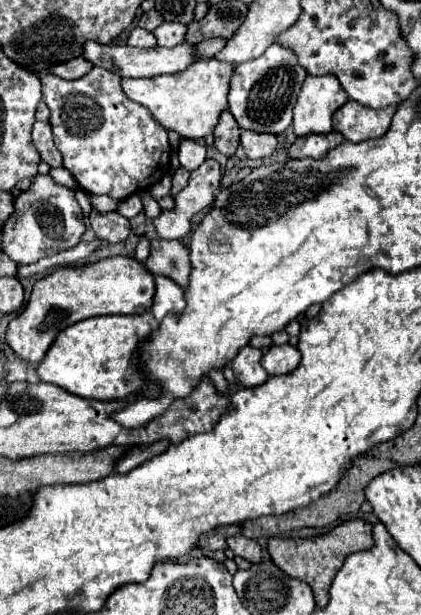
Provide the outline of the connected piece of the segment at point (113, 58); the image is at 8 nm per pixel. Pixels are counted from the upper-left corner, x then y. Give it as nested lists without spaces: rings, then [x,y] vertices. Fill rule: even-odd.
[[[86,42],[84,50],[82,50],[82,58],[88,60],[90,64],[106,68],[122,78],[146,78],[146,76],[160,76],[160,74],[176,74],[176,72],[184,70],[188,64],[198,60],[194,56],[192,44],[188,44],[188,42],[182,42],[180,46],[174,46],[174,48],[160,48],[160,46],[132,48],[126,44],[108,46],[108,44],[98,44],[98,42]]]

